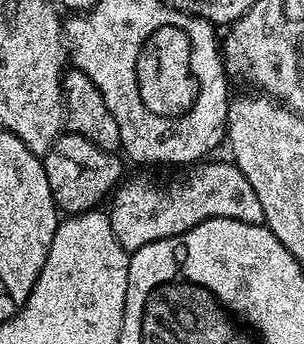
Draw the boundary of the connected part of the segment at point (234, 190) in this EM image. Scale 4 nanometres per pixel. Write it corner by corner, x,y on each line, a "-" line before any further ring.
226,161
195,166
180,182
171,182
168,186
158,186
157,183
146,182
143,178
135,178
132,182
124,181
110,199
112,202
109,217
113,236
117,236
117,240
126,250
134,252
145,248
145,244
189,232
189,228
210,218
262,223
261,200
257,200
253,184
245,180
234,161

